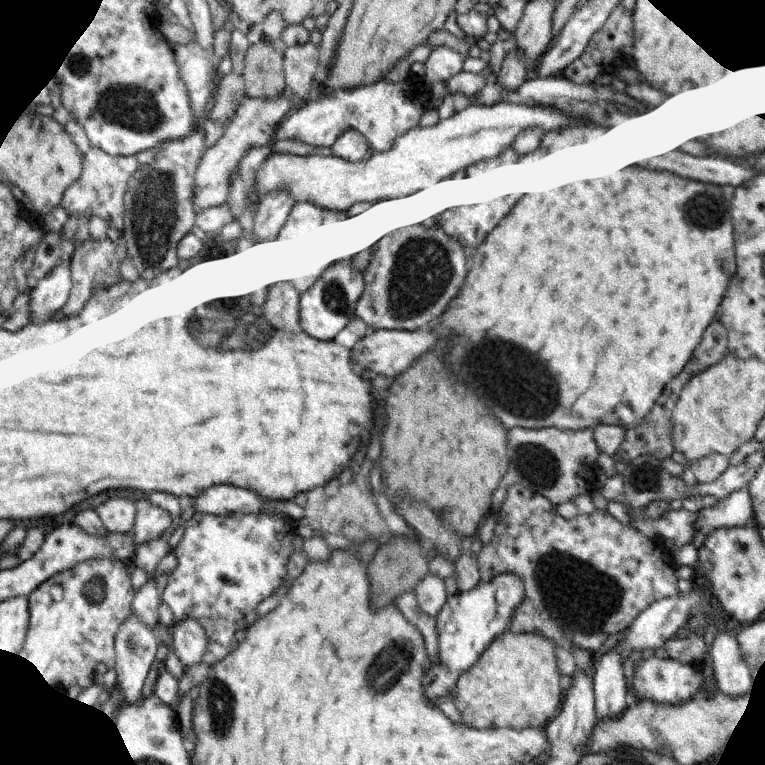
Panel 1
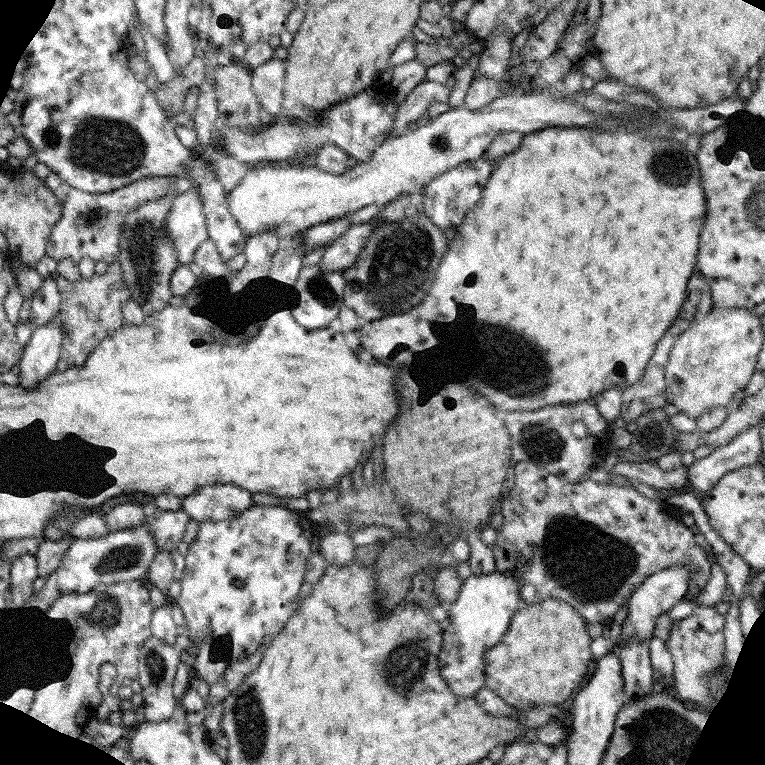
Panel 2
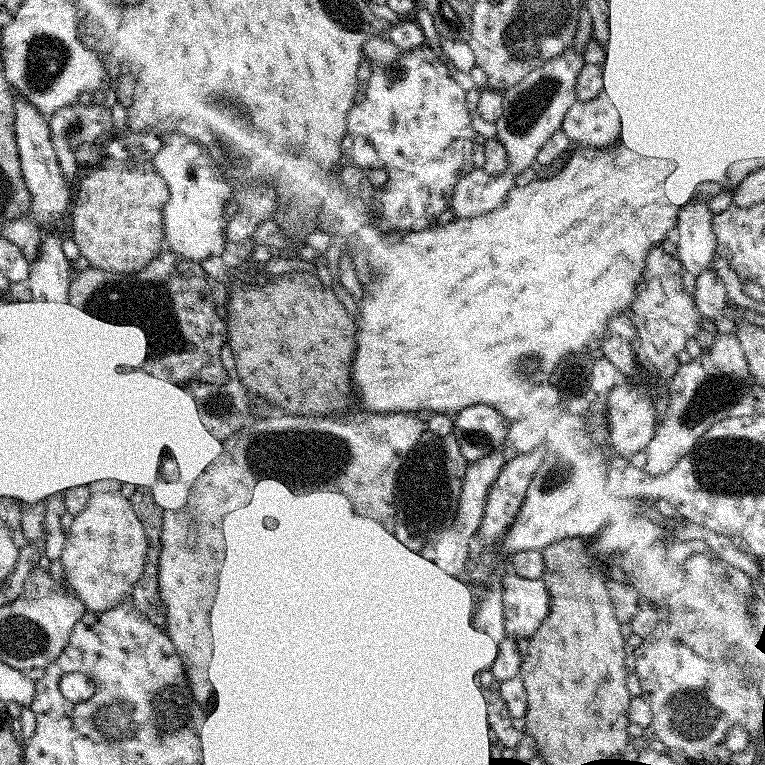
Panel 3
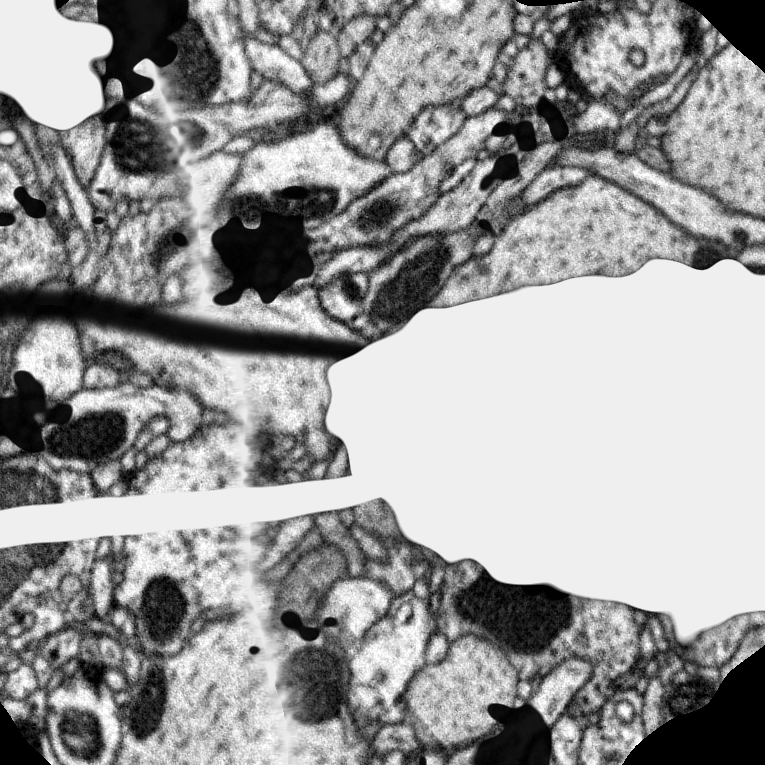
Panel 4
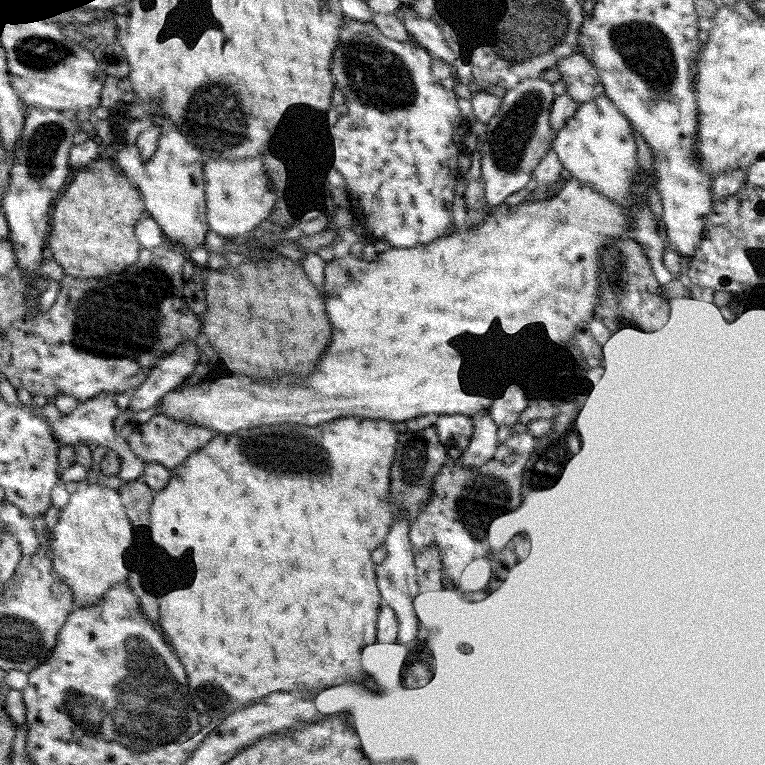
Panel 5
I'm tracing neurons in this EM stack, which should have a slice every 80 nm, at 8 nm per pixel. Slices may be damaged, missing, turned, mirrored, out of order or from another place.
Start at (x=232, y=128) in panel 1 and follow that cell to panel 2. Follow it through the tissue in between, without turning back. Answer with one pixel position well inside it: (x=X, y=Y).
(x=185, y=224)

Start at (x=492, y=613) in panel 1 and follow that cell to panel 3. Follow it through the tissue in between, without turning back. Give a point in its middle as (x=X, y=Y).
(x=195, y=218)

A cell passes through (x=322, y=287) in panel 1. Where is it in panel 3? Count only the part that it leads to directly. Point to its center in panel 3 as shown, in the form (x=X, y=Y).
(x=481, y=430)

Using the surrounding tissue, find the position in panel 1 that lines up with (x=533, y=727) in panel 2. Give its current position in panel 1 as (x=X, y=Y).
(x=501, y=756)

